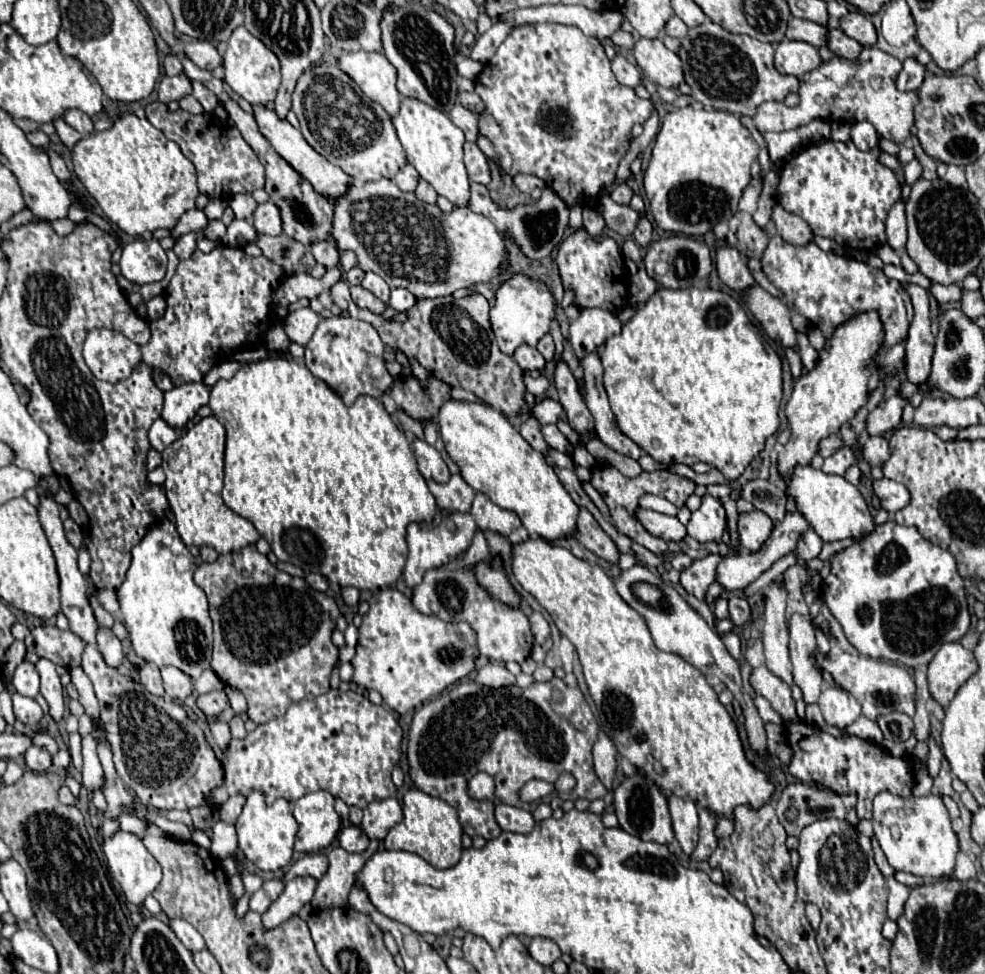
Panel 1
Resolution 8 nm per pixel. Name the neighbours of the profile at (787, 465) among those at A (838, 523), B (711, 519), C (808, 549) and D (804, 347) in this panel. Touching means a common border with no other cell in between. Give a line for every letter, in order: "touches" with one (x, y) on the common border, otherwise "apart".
A: touches (794, 466)
B: apart
C: apart
D: touches (815, 363)

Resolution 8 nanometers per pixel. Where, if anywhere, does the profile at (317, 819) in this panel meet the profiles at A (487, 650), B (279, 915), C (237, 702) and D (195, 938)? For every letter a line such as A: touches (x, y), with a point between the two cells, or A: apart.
A: apart
B: apart
C: apart
D: apart

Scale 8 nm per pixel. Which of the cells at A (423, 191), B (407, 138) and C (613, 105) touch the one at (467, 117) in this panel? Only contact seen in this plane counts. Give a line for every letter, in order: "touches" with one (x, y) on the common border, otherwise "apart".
A: apart
B: touches (457, 126)
C: touches (478, 123)

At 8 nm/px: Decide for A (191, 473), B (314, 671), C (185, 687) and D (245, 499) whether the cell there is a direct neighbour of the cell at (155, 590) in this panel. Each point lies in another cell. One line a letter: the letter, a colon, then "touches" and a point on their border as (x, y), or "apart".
A: touches (177, 532)
B: touches (208, 612)
C: touches (180, 669)
D: apart

